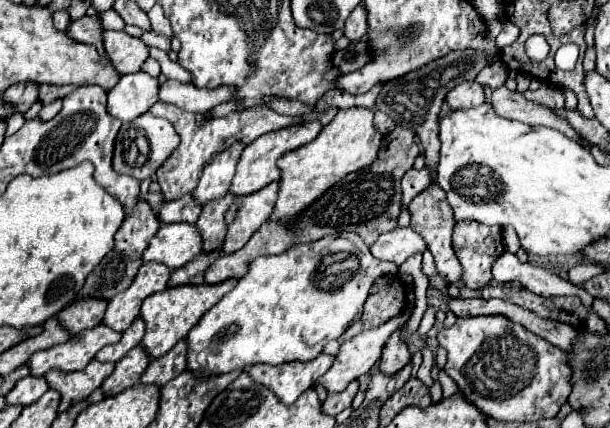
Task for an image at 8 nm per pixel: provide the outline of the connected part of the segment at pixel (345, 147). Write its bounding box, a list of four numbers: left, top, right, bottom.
[271,106,383,220]

